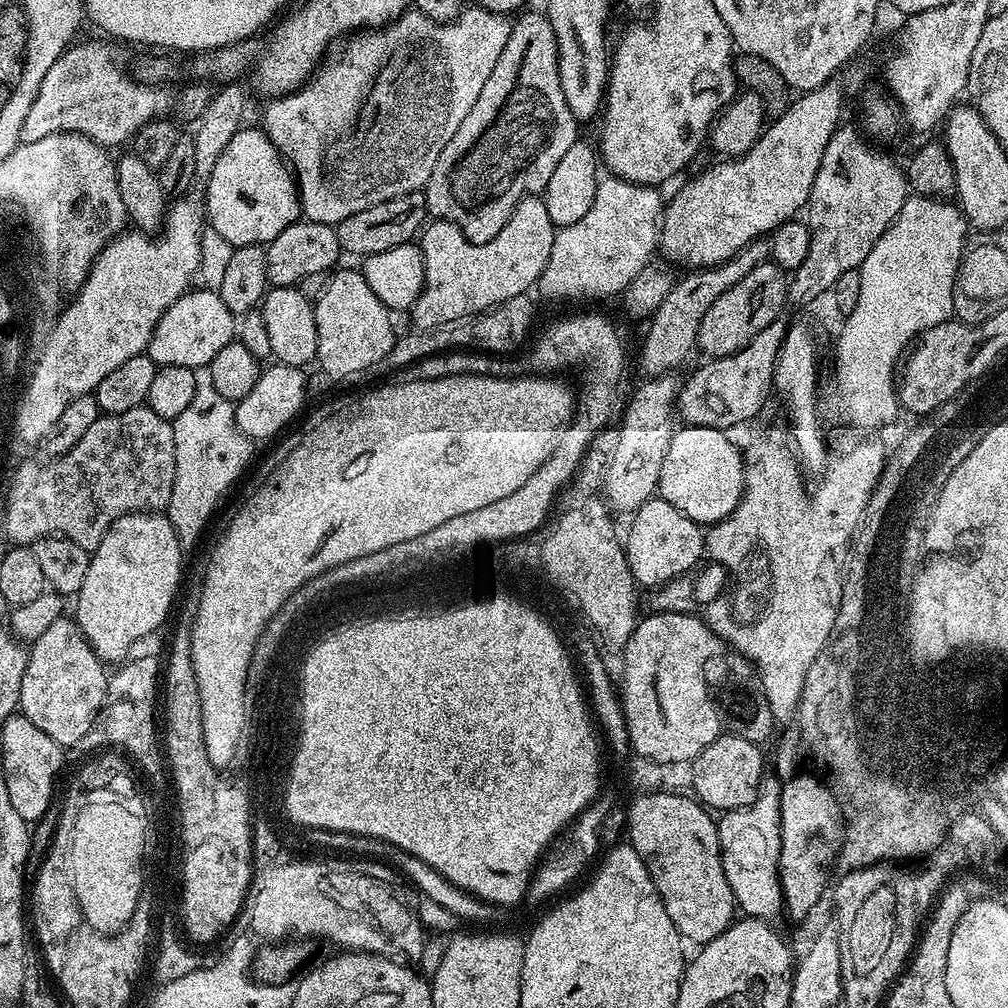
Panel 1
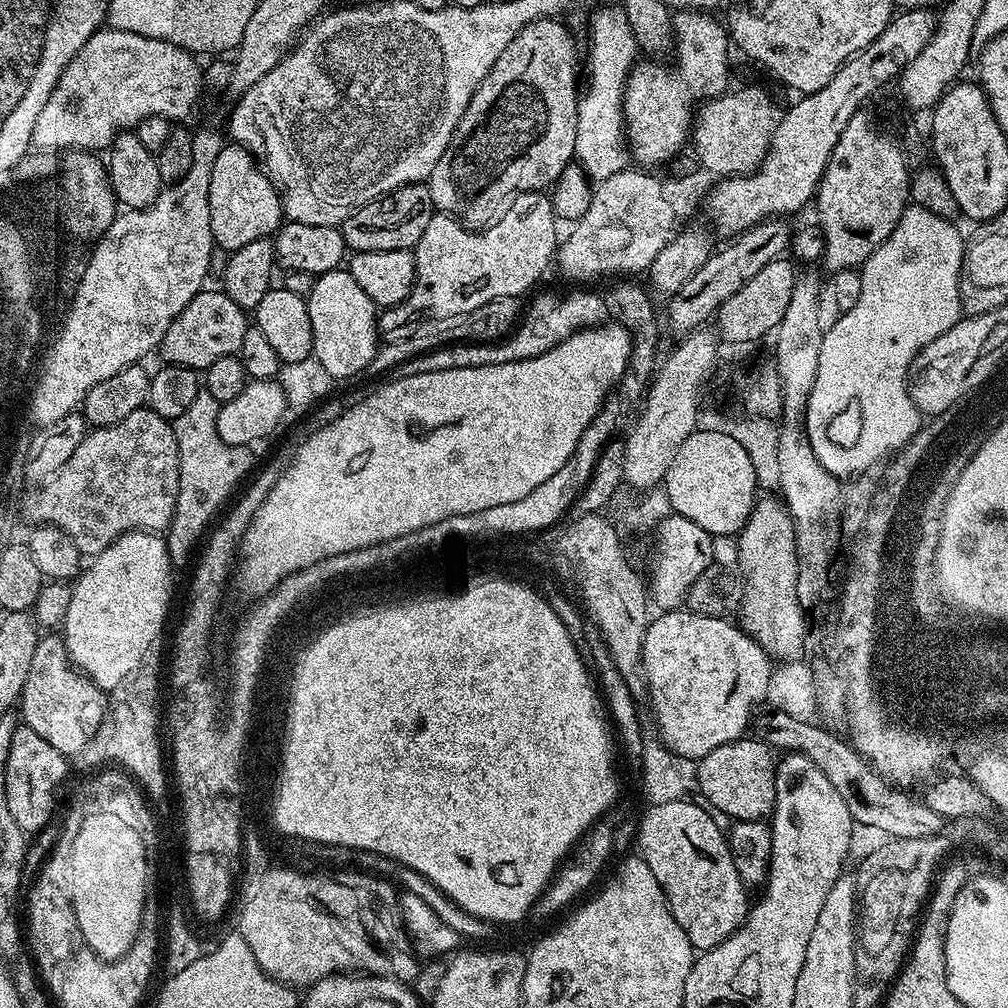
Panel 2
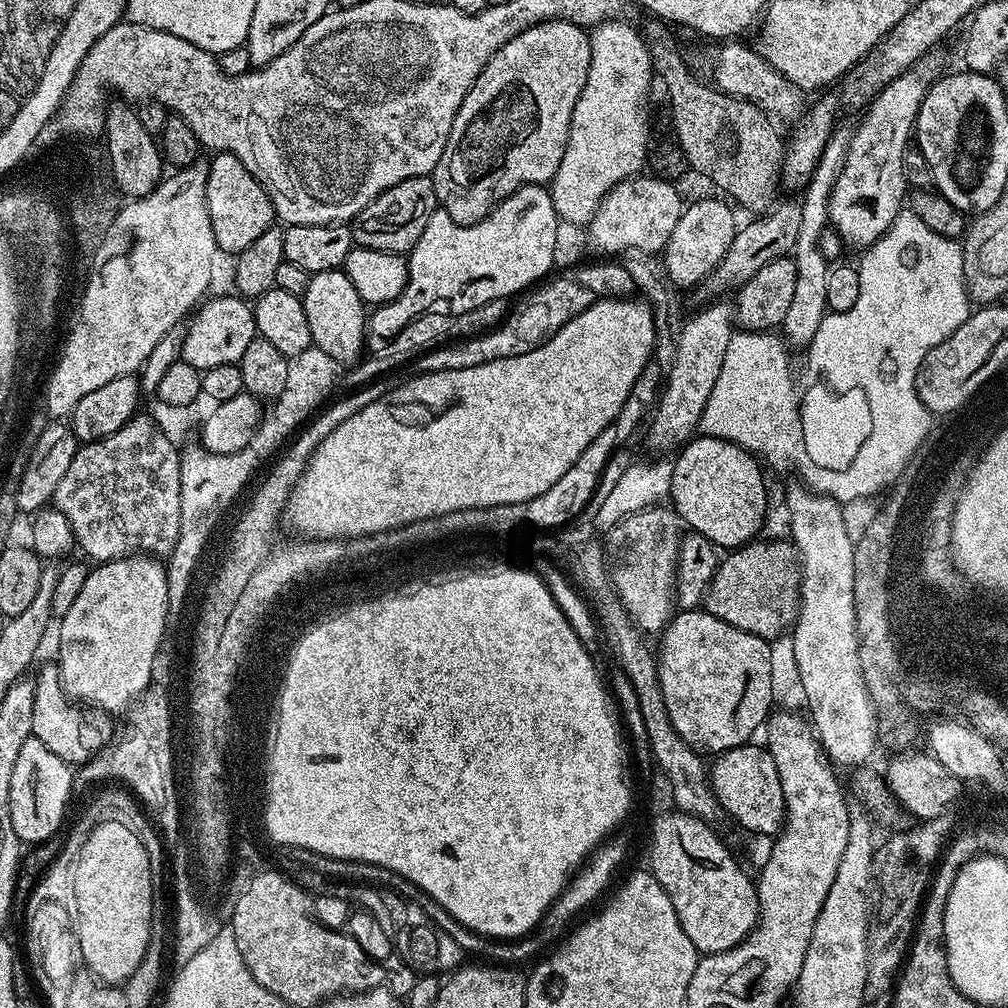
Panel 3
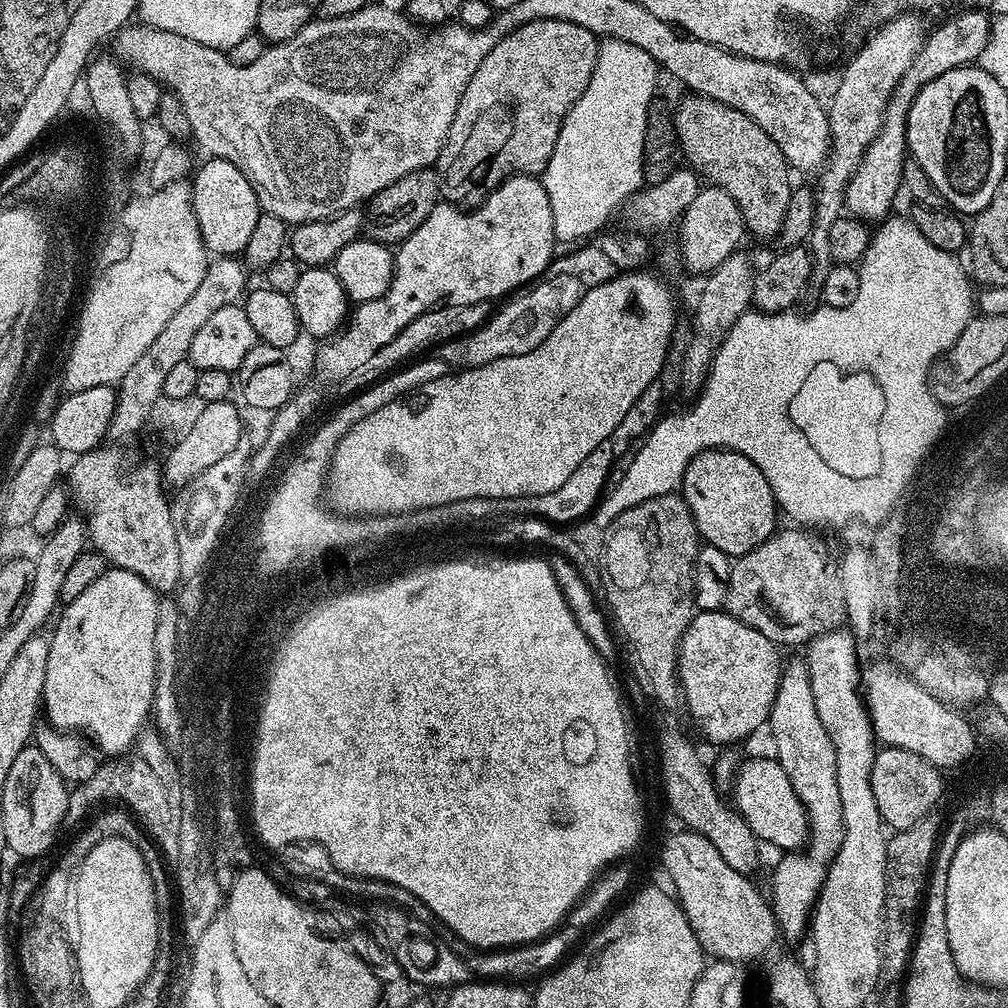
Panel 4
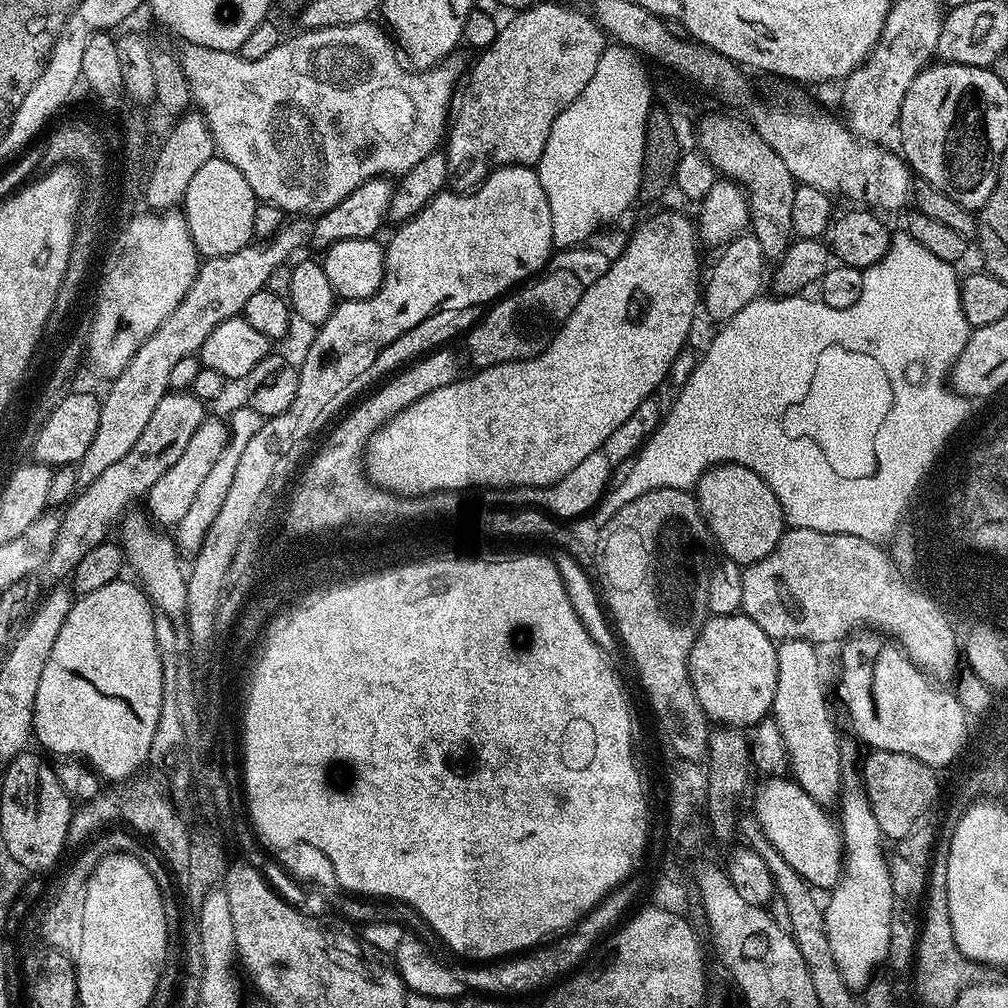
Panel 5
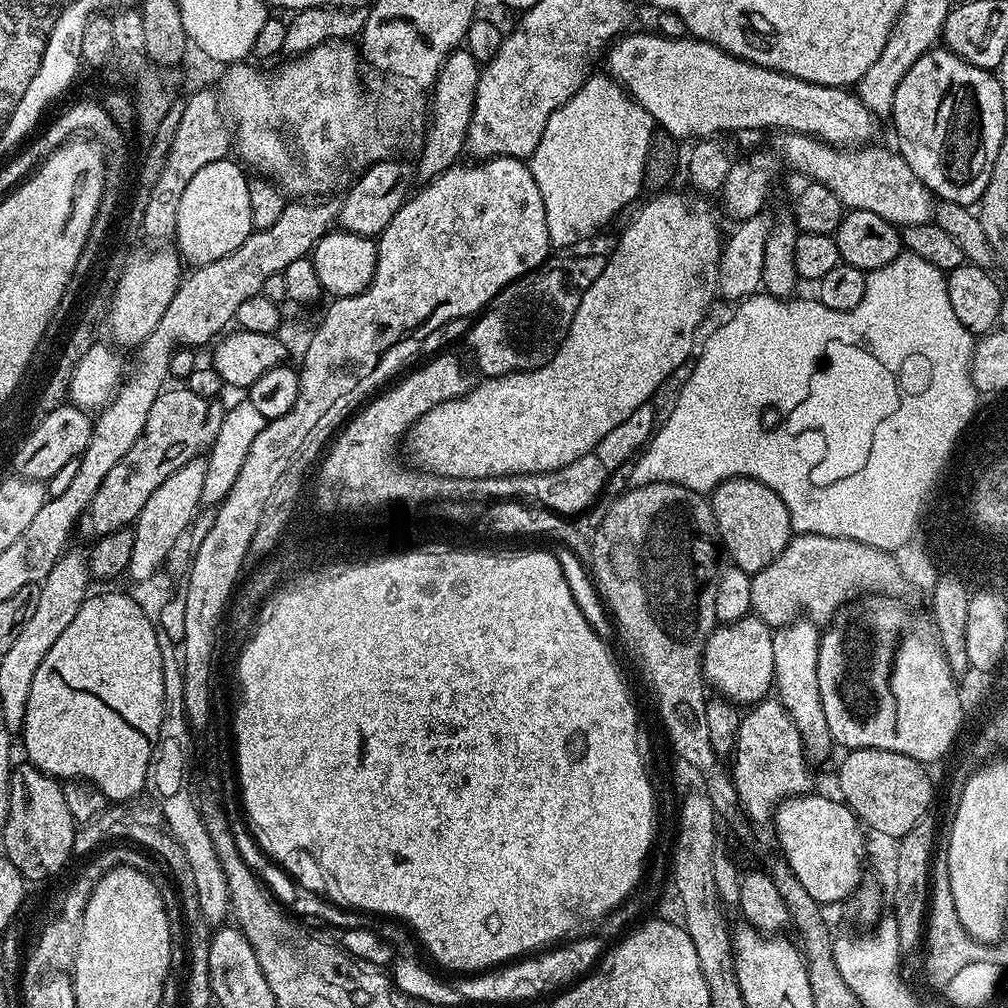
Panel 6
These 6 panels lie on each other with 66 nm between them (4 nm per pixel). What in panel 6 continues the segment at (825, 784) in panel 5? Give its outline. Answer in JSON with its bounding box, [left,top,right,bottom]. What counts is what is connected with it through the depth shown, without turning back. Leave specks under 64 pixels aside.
[772,618,834,761]

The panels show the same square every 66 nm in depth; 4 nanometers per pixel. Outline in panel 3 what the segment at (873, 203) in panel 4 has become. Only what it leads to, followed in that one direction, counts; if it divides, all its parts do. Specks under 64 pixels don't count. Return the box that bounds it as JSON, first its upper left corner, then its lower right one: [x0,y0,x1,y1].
[828,52,943,250]

